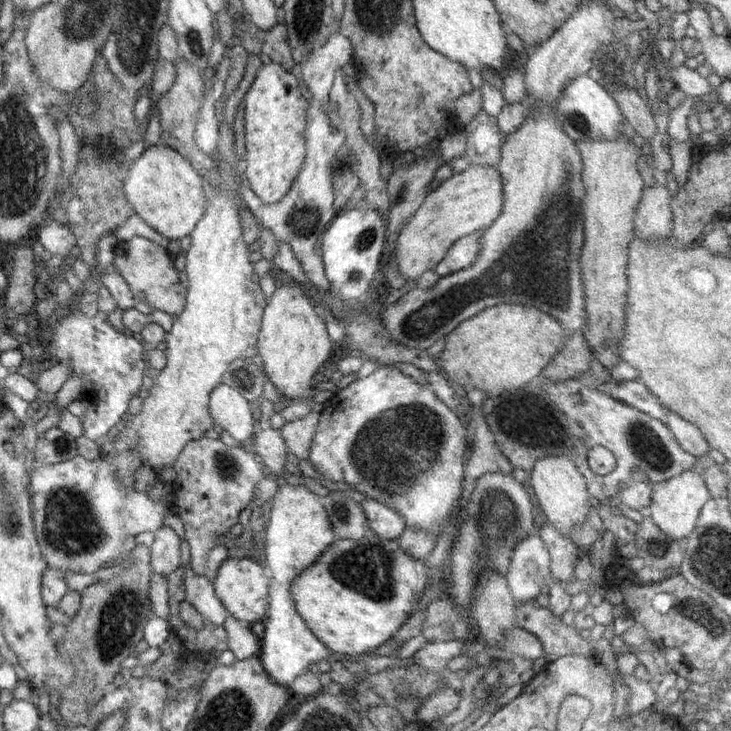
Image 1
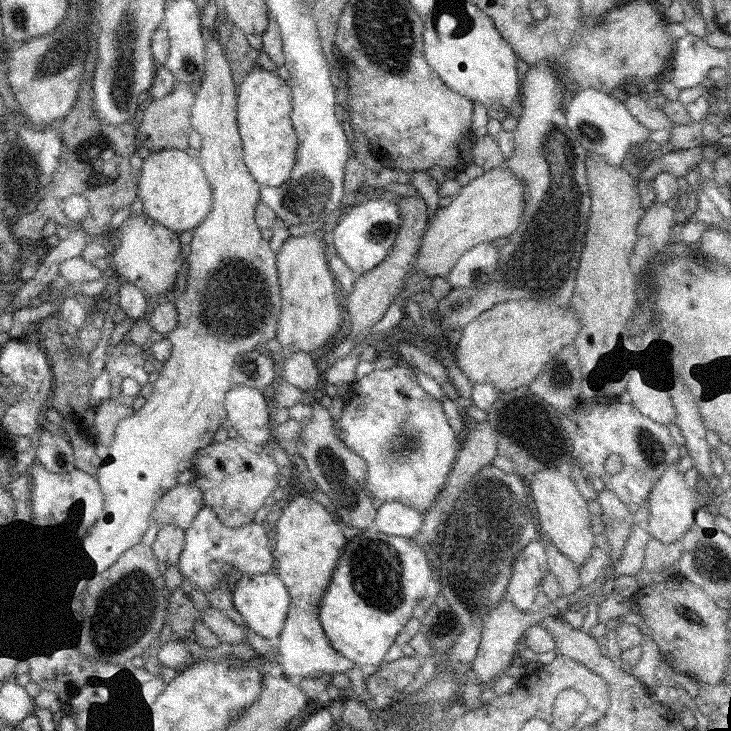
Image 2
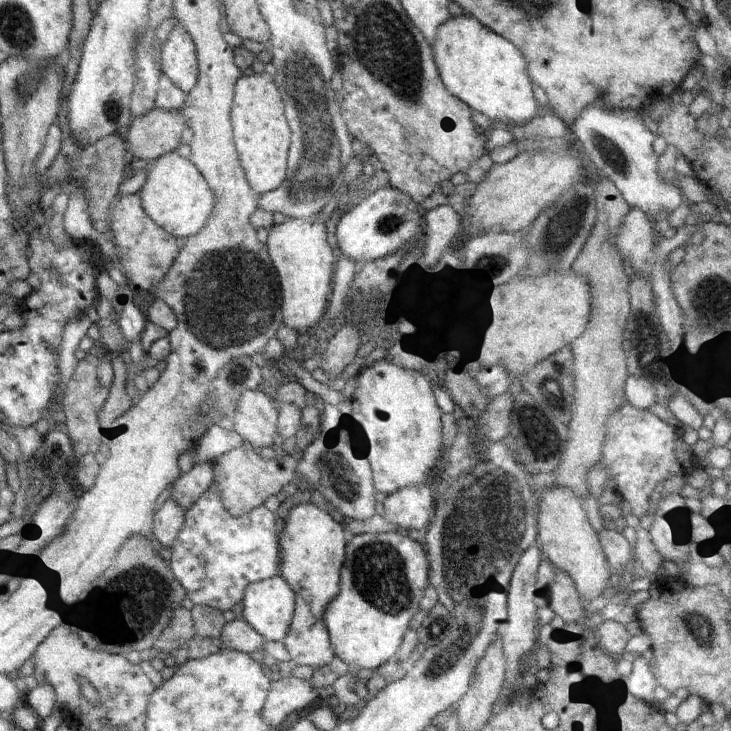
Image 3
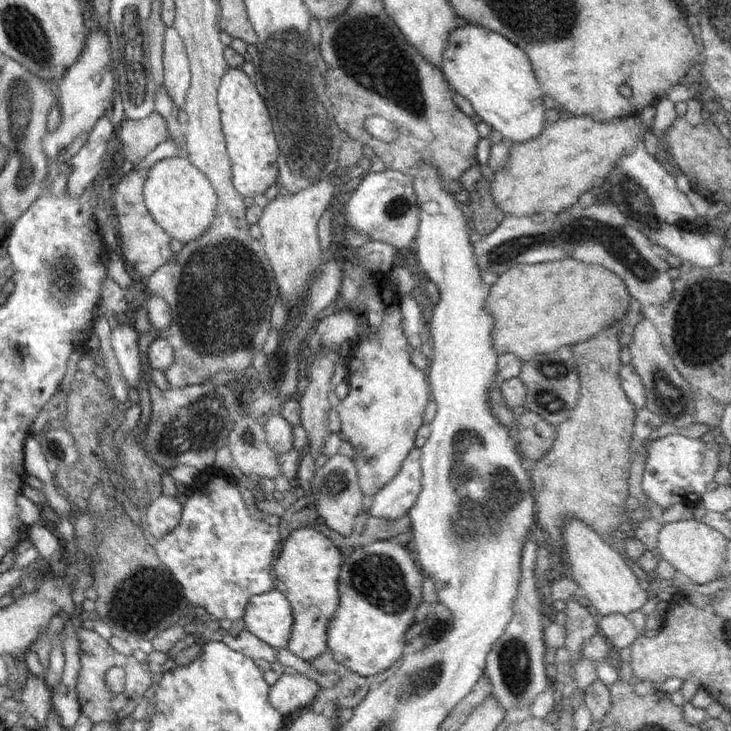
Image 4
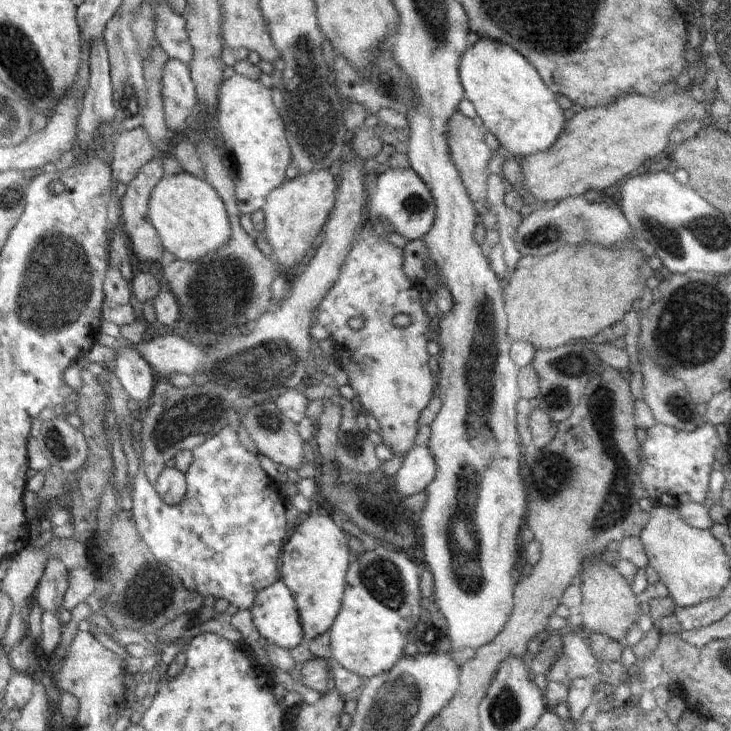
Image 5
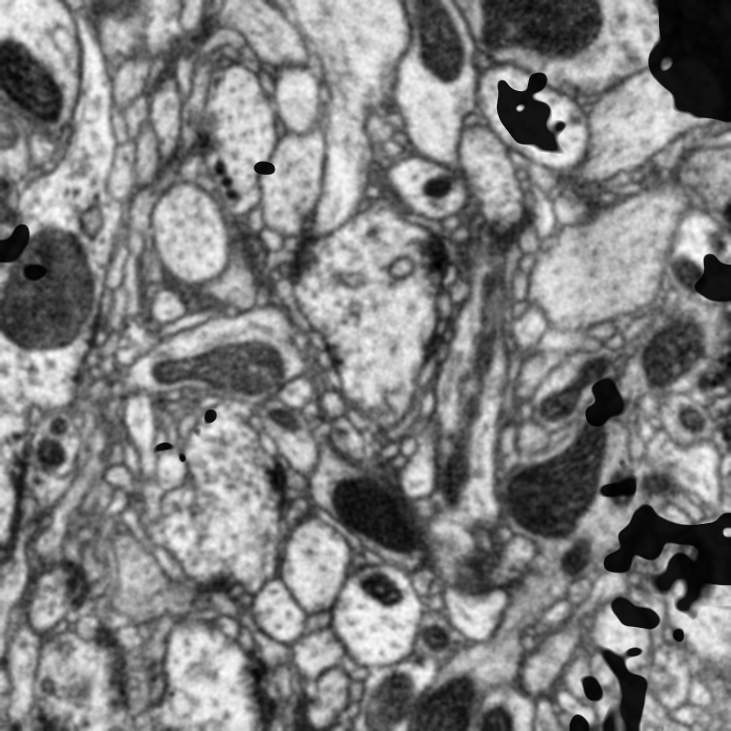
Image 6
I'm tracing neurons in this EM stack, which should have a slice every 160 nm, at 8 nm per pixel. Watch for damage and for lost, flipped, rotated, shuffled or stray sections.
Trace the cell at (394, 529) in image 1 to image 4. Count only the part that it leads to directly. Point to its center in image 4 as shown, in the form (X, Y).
(393, 501)

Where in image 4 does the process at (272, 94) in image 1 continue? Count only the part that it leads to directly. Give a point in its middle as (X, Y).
(249, 136)

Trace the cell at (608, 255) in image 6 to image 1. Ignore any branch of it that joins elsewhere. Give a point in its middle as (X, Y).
(506, 344)

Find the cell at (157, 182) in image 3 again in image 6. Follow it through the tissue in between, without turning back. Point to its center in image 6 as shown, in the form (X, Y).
(188, 233)

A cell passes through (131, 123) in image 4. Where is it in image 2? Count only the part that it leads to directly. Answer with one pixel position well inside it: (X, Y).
(165, 124)

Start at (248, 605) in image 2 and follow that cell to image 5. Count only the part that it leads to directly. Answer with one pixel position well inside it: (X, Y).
(276, 615)

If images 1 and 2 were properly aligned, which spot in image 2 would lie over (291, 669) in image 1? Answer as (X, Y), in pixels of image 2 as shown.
(302, 681)

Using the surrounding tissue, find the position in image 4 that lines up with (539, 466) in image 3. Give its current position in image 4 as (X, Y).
(537, 467)

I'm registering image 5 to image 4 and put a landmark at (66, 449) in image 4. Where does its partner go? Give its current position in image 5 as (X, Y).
(68, 445)

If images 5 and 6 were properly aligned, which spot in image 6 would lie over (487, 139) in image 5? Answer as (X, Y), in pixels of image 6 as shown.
(498, 141)

